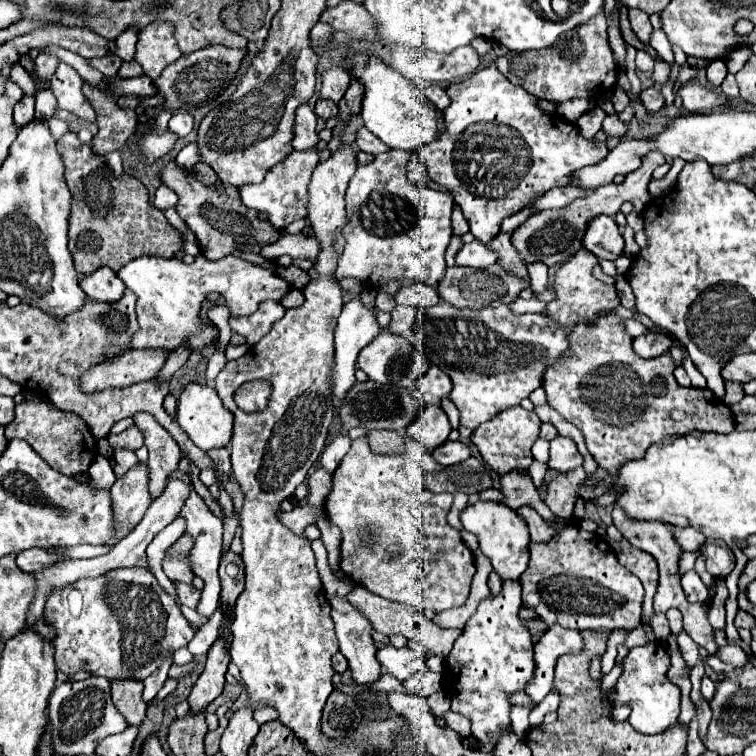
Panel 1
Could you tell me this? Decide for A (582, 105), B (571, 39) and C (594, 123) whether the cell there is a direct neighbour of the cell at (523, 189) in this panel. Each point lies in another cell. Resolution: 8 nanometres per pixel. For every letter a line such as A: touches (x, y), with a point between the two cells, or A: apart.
A: touches (565, 118)
B: touches (513, 83)
C: touches (580, 132)

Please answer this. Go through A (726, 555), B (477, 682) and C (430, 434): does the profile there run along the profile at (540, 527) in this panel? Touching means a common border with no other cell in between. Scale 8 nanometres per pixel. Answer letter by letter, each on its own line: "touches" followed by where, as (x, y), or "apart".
A: apart
B: apart
C: apart

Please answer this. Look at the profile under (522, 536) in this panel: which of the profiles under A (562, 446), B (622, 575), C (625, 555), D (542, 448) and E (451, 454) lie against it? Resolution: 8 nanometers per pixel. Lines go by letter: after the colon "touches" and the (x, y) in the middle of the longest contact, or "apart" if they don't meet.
A: apart
B: touches (528, 560)
C: apart
D: apart
E: apart

